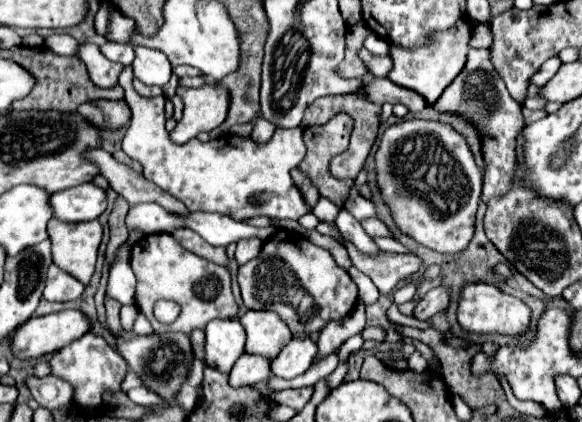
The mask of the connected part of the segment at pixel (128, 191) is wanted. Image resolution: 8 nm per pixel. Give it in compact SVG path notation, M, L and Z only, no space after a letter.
M106 150L88 152L88 160L92 160L94 164L100 164L100 170L110 180L112 190L118 196L122 196L128 202L128 206L136 206L142 202L156 202L162 208L166 208L168 212L188 214L188 208L180 200L176 200L174 196L170 196L156 184L148 182L142 174L134 172L126 164L116 162L112 158L112 154L108 154Z

